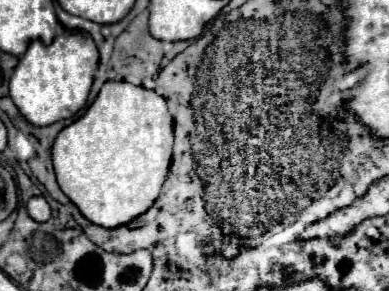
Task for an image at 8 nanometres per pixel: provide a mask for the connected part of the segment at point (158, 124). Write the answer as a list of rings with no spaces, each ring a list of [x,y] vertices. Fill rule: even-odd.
[[[106,82],[86,114],[66,126],[52,146],[52,162],[58,186],[78,206],[84,218],[108,230],[118,228],[144,214],[158,198],[170,168],[172,142],[172,116],[162,96],[158,96],[154,90],[128,82]]]

